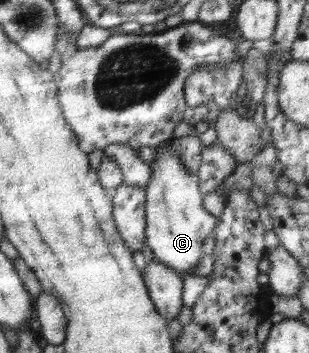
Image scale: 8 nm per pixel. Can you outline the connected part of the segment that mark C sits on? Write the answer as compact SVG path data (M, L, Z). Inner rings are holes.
M174 139L167 140L167 142L163 142L154 148L151 169L153 169L151 180L145 188L145 236L147 246L151 248L155 261L172 268L175 273L183 277L191 275L203 258L203 241L212 236L213 228L217 226L219 217L213 216L203 207L202 202L206 196L199 190L199 176L185 170L185 166L179 160L179 152Z

